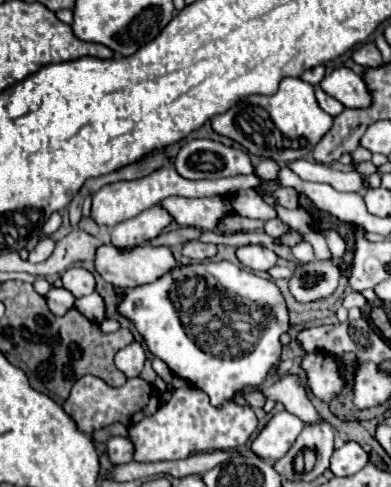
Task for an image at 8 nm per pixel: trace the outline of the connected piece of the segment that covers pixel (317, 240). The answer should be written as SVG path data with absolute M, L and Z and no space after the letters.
M306 232L306 234L302 234L302 240L308 242L308 244L312 244L314 254L316 254L318 260L330 258L330 252L328 252L328 246L326 246L326 240L324 240L322 234L318 234L318 232Z

